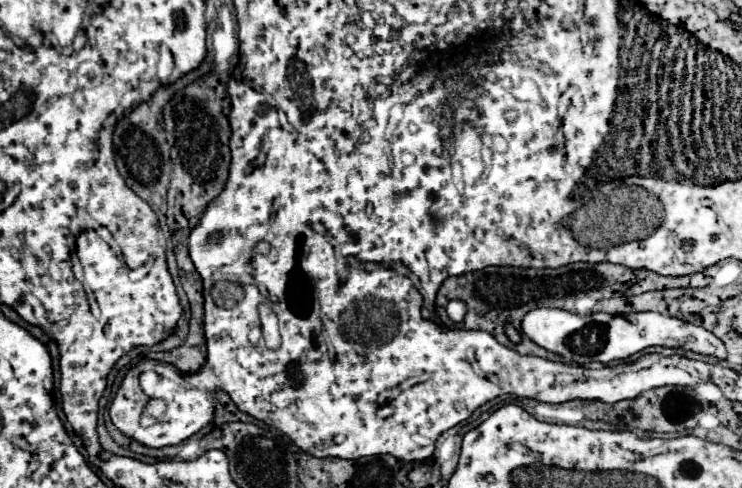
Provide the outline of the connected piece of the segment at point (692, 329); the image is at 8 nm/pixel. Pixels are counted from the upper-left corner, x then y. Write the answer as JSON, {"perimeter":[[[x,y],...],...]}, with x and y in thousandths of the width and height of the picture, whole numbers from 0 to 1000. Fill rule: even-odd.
{"perimeter":[[[720,633],[712,637],[704,654],[704,682],[714,691],[722,707],[744,719],[765,740],[779,748],[790,748],[795,740],[822,744],[827,736],[844,736],[871,711],[895,707],[895,711],[927,711],[938,723],[957,727],[965,736],[978,736],[976,703],[951,678],[949,670],[925,662],[919,654],[892,645],[892,641],[846,641],[846,645],[819,645],[819,641],[801,641],[795,650],[782,650],[768,637],[757,633]]]}

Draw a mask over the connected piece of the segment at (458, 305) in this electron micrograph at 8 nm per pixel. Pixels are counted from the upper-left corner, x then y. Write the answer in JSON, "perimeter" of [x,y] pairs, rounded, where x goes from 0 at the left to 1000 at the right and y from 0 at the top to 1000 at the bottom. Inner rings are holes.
{"perimeter":[[[612,613],[612,617],[606,617],[601,625],[601,641],[604,641],[604,650],[606,650],[609,662],[620,662],[625,654],[625,645],[628,645],[628,625],[623,617]]]}

